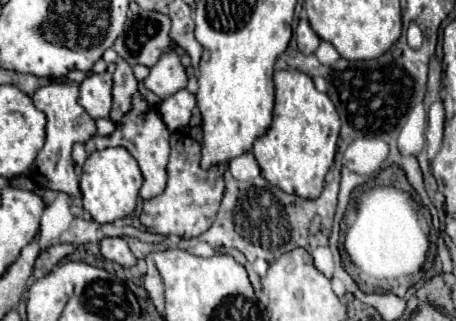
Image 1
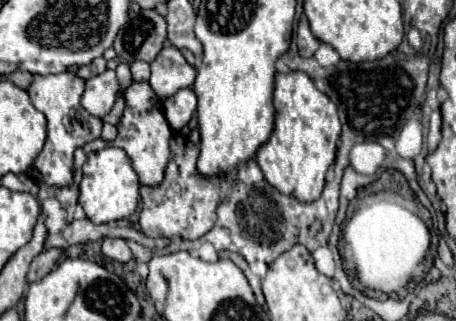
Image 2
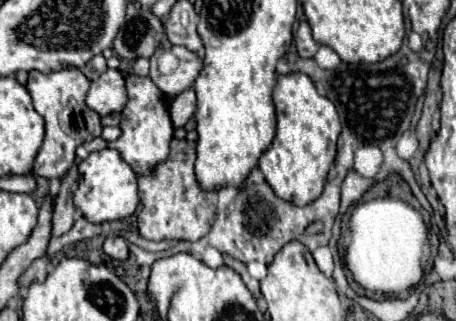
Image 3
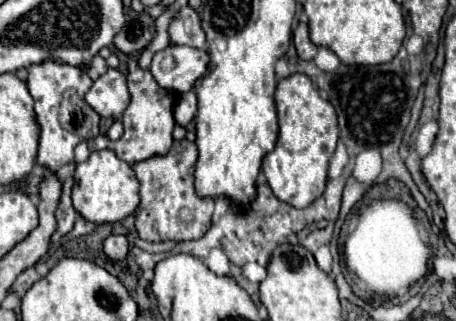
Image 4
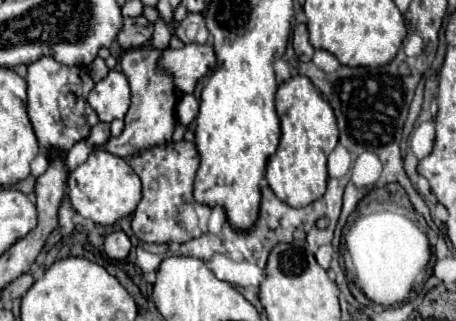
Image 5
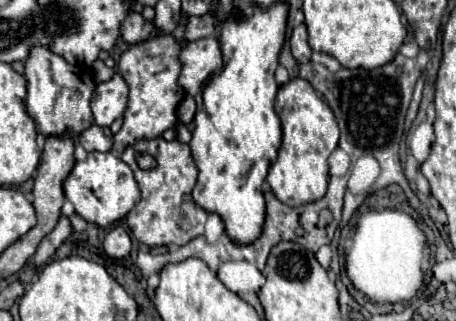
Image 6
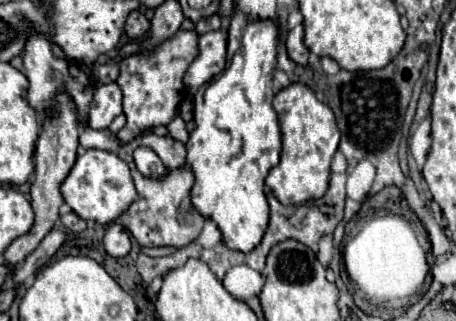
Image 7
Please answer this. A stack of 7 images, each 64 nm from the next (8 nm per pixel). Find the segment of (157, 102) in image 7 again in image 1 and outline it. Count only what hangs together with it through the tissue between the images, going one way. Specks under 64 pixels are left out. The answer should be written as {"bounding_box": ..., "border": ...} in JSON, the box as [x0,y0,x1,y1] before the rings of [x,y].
{"bounding_box":[86,92,170,198],"border":[[[134,92],[132,96],[132,108],[122,116],[122,120],[116,124],[116,130],[112,136],[94,136],[92,140],[86,142],[86,152],[92,154],[96,150],[104,150],[108,146],[122,146],[126,148],[134,160],[140,166],[140,172],[144,176],[144,184],[140,188],[140,196],[146,198],[154,198],[158,196],[164,186],[166,186],[166,164],[168,164],[168,154],[170,154],[170,144],[168,144],[170,132],[164,124],[164,120],[160,120],[160,112],[156,106],[150,106],[148,100],[140,94]]]}

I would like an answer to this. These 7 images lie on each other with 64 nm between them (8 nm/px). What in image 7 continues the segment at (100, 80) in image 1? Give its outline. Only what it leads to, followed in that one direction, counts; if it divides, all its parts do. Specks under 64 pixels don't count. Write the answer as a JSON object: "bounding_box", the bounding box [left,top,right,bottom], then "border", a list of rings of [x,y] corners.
{"bounding_box":[88,84,122,130],"border":[[[112,84],[98,86],[94,92],[94,100],[88,110],[88,126],[94,130],[108,128],[110,122],[122,112],[122,92],[120,88]]]}

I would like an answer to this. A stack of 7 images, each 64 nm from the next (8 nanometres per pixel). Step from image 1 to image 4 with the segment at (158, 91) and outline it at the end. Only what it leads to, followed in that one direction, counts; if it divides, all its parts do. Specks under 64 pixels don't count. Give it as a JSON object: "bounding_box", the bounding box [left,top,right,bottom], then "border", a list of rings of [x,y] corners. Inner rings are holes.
{"bounding_box":[150,46,208,94],"border":[[[168,46],[166,50],[156,52],[150,66],[150,72],[156,78],[156,82],[162,88],[178,94],[192,90],[196,80],[202,78],[206,70],[208,70],[208,52],[188,46]],[[164,56],[174,58],[174,68],[162,70]]]}

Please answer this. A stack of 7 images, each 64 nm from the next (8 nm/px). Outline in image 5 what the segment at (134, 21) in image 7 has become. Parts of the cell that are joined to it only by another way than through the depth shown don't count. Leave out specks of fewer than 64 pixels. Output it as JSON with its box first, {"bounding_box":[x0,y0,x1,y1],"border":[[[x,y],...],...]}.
{"bounding_box":[118,16,152,48],"border":[[[144,16],[136,18],[124,18],[124,26],[118,34],[118,42],[122,48],[138,48],[148,44],[152,38],[152,24]]]}

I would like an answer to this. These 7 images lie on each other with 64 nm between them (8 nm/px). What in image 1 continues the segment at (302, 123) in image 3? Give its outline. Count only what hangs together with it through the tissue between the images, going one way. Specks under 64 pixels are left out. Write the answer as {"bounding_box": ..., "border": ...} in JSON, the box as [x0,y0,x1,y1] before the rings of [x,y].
{"bounding_box":[252,70,340,200],"border":[[[302,70],[274,72],[274,120],[264,136],[252,148],[262,176],[288,194],[314,200],[324,188],[324,176],[334,164],[340,117],[332,100],[314,88],[314,82]]]}

